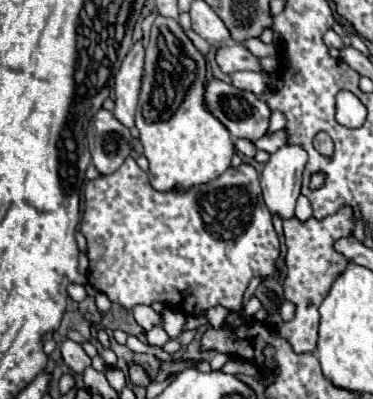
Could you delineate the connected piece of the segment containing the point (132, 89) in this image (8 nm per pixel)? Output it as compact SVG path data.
M135 41L131 51L127 53L117 77L115 77L115 109L113 115L125 125L135 125L135 109L141 89L143 77L143 61L145 61L145 47L143 41Z

